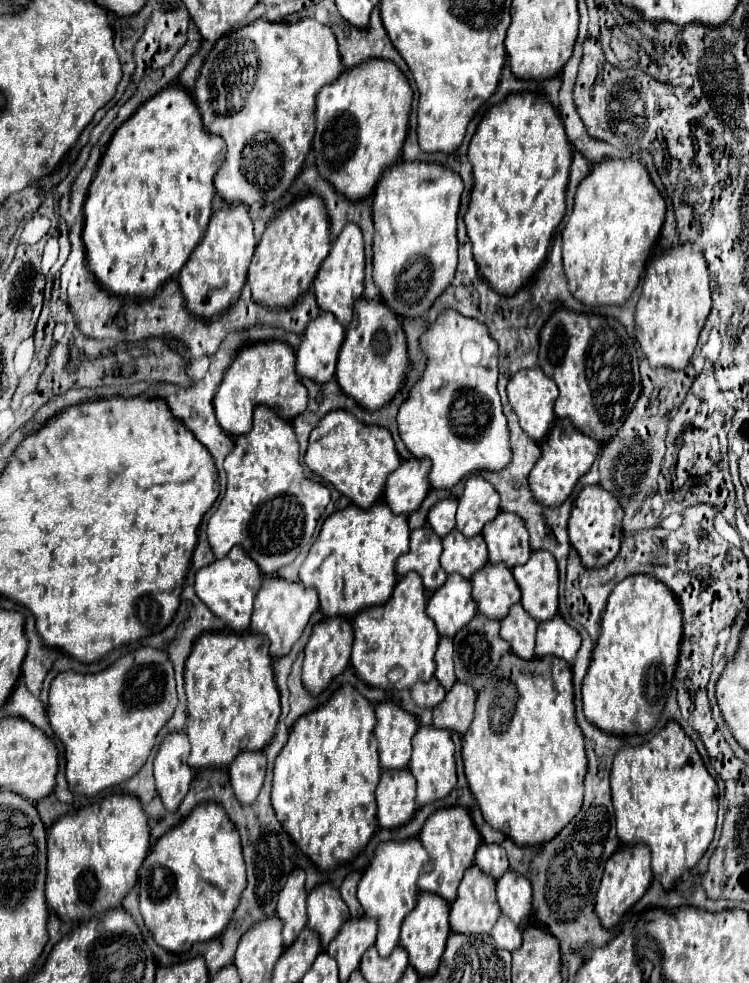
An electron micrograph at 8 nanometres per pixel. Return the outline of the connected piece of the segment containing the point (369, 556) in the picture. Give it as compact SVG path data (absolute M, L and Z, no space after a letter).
M385 502L373 504L369 510L347 506L331 514L299 570L301 584L315 588L321 612L331 616L355 616L359 610L385 604L397 584L395 560L409 548L407 516L395 516Z

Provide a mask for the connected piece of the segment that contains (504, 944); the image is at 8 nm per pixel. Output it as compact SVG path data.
M501 916L491 930L495 944L507 952L515 952L521 946L521 940L523 940L521 934L523 934L523 930L517 924L513 924L511 920L507 920L505 916Z

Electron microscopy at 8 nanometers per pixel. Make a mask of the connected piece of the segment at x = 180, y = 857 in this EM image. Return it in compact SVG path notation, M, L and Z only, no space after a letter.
M199 804L179 826L161 836L155 842L151 854L147 856L143 872L139 876L139 910L153 940L167 952L181 954L191 950L195 942L207 942L225 930L245 886L247 874L241 854L239 832L235 832L235 824L231 824L223 806Z

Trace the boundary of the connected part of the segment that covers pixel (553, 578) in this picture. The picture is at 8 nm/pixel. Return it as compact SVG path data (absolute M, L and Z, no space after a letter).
M533 552L531 558L513 568L513 576L521 588L521 606L537 622L551 620L557 614L559 570L553 554Z

